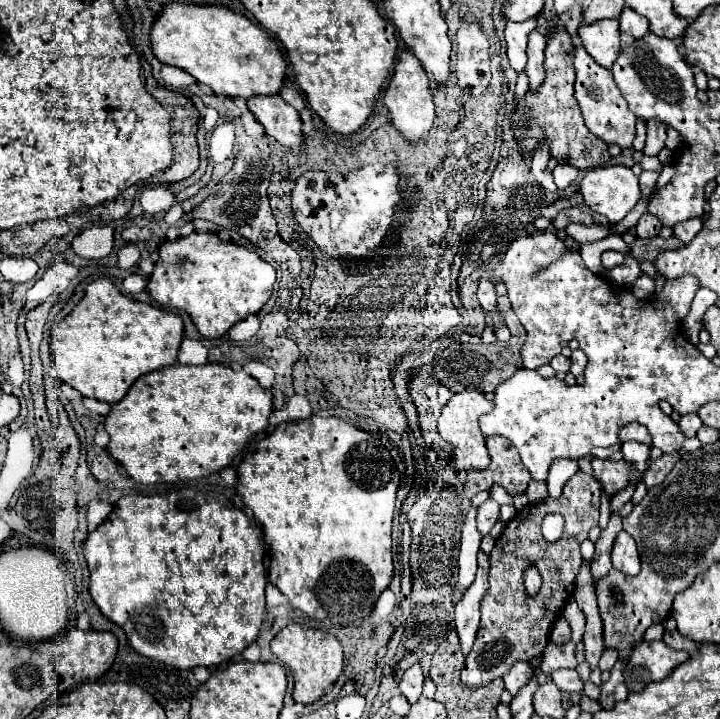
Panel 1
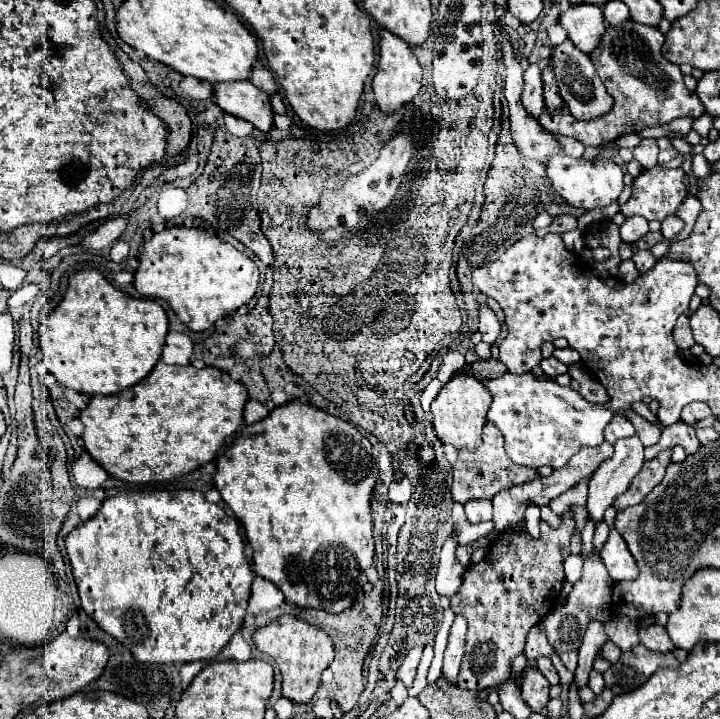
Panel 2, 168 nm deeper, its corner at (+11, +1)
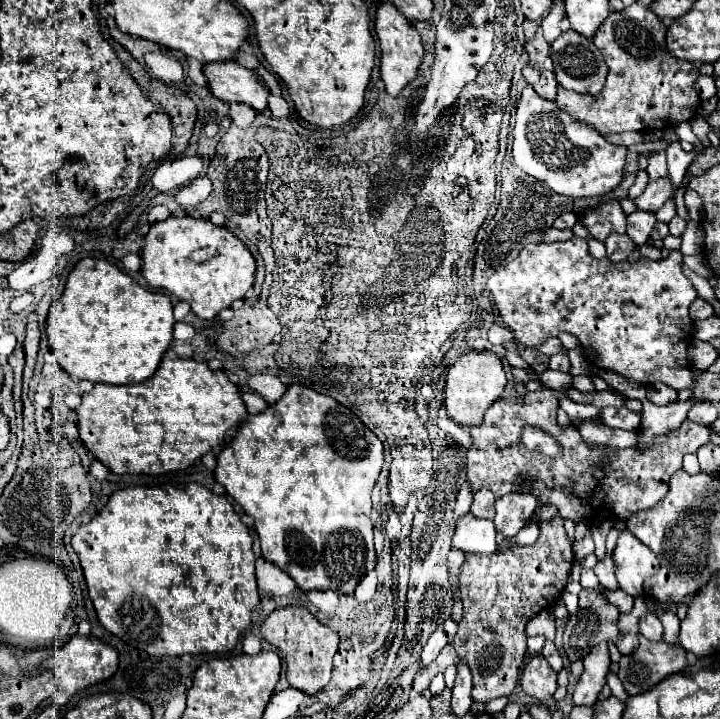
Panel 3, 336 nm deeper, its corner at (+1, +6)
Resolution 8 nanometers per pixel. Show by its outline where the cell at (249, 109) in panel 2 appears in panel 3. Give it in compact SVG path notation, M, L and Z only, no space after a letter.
M212 61L202 67L202 73L214 97L228 103L246 103L256 111L268 107L270 91L252 69L246 69L236 61Z

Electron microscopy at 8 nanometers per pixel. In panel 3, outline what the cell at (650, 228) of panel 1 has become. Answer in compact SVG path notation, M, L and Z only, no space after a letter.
M634 211L632 215L628 215L628 237L636 243L636 245L644 245L650 241L650 233L654 229L656 217L654 213L648 211Z

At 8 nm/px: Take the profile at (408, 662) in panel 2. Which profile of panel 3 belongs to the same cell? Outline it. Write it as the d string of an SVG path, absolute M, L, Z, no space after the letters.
M438 627L432 635L430 635L430 639L426 641L426 645L424 645L424 651L422 651L422 657L420 657L420 663L422 665L428 665L428 663L432 663L436 657L438 657L438 653L448 645L448 635L446 635L446 631L442 629L442 627Z

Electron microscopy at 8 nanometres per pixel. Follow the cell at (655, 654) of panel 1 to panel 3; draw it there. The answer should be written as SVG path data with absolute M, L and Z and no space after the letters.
M640 637L640 649L620 659L618 677L628 695L640 695L668 675L680 673L686 665L686 651L680 645L672 647L664 641L654 643Z

